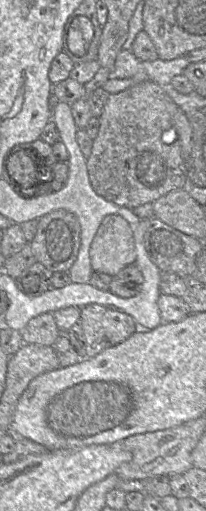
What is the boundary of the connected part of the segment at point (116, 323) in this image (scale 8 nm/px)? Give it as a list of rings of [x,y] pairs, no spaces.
[[[90,304],[80,309],[79,322],[86,341],[84,357],[94,357],[123,342],[139,329],[132,316],[116,308]]]

